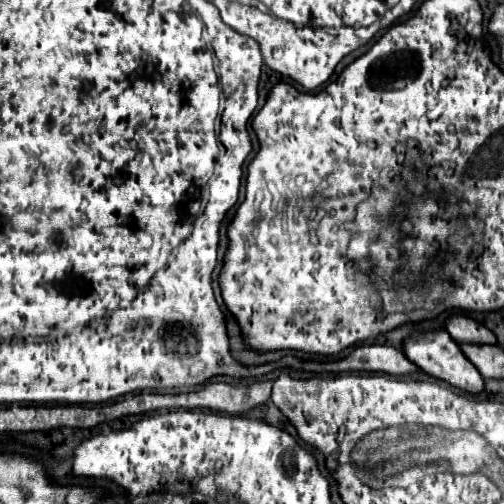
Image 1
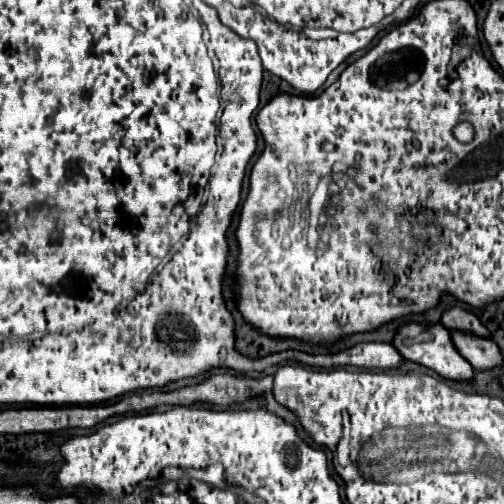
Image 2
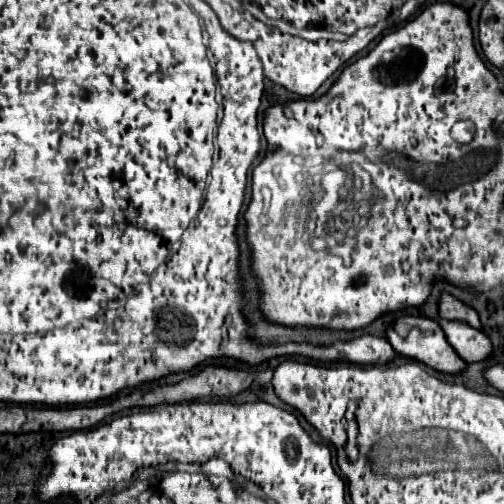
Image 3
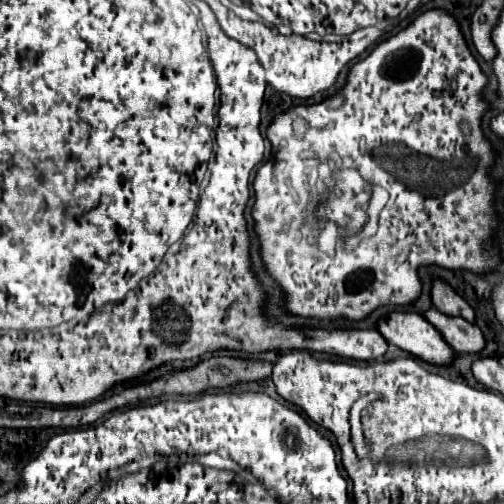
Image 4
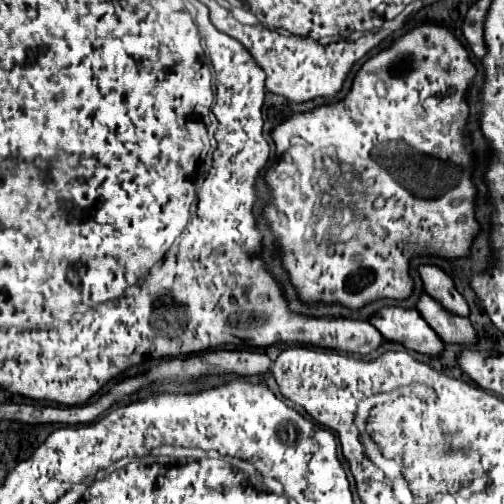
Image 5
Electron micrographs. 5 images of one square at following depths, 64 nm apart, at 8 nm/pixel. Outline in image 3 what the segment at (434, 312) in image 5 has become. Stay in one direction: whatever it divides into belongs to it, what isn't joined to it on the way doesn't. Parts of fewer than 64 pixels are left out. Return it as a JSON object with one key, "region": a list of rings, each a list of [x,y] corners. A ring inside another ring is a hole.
{"region":[[[436,316],[434,320],[440,324],[450,346],[458,352],[458,356],[464,362],[486,360],[488,354],[492,352],[492,344],[484,332],[480,332],[464,322],[450,322],[450,320],[444,320],[440,316]]]}

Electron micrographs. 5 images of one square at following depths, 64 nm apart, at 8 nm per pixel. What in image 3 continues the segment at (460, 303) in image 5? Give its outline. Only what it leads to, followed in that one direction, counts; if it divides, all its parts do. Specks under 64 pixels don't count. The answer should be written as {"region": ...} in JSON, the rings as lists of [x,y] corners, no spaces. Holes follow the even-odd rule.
{"region":[[[442,292],[442,294],[440,294],[438,314],[440,314],[440,316],[444,316],[446,320],[464,320],[464,322],[468,322],[472,328],[482,330],[476,310],[474,310],[474,308],[470,308],[468,304],[460,302],[458,298],[454,298],[454,296],[450,296],[450,294],[446,294],[446,292]]]}

